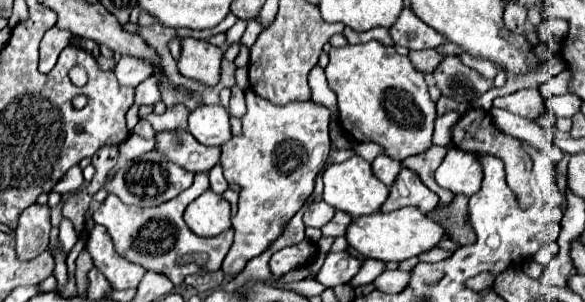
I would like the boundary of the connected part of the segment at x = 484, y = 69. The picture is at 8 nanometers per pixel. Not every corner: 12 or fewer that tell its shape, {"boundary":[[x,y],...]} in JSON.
{"boundary":[[458,57],[465,65],[477,70],[485,79],[493,81],[497,66],[487,59]]}

